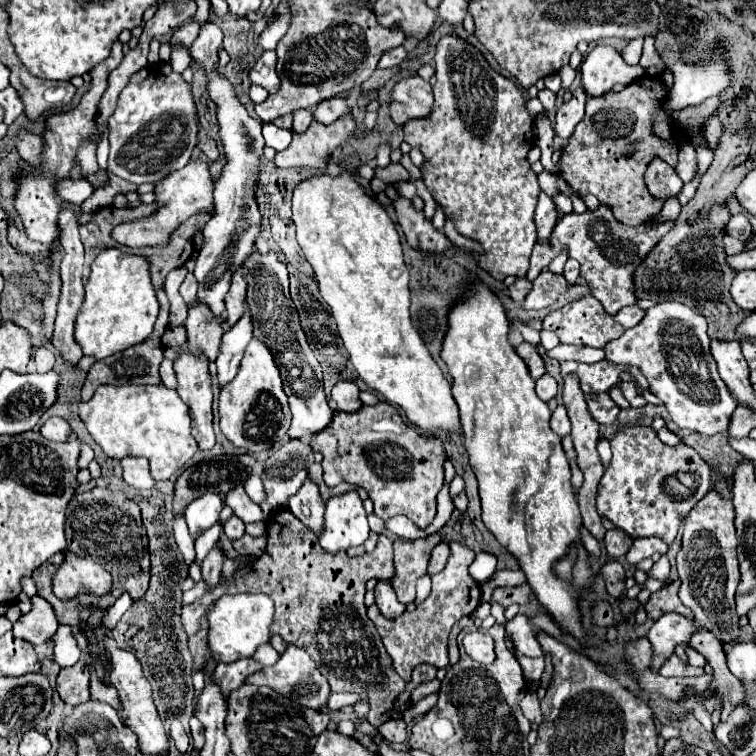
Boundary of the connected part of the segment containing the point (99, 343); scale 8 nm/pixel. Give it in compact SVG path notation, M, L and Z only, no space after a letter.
M107 247L95 257L85 285L85 301L75 321L75 339L85 355L93 355L97 359L109 357L147 339L153 331L159 301L155 297L147 265L147 257L127 255L115 247Z

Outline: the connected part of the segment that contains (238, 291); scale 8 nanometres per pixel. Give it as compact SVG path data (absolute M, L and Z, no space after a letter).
M235 273L231 279L231 289L225 297L225 307L227 307L227 327L235 325L237 319L245 311L245 291L247 291L247 281L243 279L241 273Z

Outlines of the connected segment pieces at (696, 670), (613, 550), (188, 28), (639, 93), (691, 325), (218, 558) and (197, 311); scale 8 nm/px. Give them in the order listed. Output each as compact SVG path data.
M675 653L671 655L671 659L667 659L663 663L663 667L659 669L659 673L663 677L697 677L697 675L703 675L703 669L701 667L687 667Z
M611 529L605 533L605 549L611 559L623 557L631 545L633 545L633 539L625 535L621 529Z
M193 21L193 23L187 23L187 25L179 27L179 29L175 31L175 35L171 37L171 45L173 45L173 43L183 43L185 47L189 47L189 45L195 41L195 37L199 35L199 31L201 31L203 25L205 25L205 23Z
M649 75L629 83L619 93L609 91L601 97L591 97L583 121L575 127L575 133L563 149L559 165L567 185L579 197L593 193L603 205L609 205L615 219L625 225L637 227L663 209L665 199L657 199L649 193L645 171L653 159L677 167L677 147L673 139L661 139L653 133L653 113L657 113L667 99L669 91L661 79Z
M677 301L657 303L657 305L653 305L645 311L645 317L641 319L639 325L627 329L619 339L609 341L603 347L603 351L605 351L605 359L613 365L639 367L641 373L649 381L649 391L663 401L671 419L679 427L699 431L699 433L707 433L707 435L715 435L715 433L727 429L729 417L735 411L737 403L735 403L735 399L731 399L731 393L727 391L725 383L721 381L721 377L717 373L717 363L715 363L715 359L709 351L707 321L695 309L691 309L683 303L677 303Z
M219 543L209 551L209 555L203 559L201 567L203 567L203 579L207 579L207 583L215 583L215 579L219 579L219 571L221 565L225 561L225 553L219 547Z
M195 301L189 305L185 329L191 351L203 353L209 357L209 361L215 361L223 335L223 319L219 319L207 303Z

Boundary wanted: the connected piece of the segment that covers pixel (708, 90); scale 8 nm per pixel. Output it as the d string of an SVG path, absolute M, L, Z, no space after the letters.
M725 57L717 59L717 63L709 63L705 67L695 67L695 65L685 65L685 63L675 63L671 67L675 75L675 83L671 89L671 111L679 111L689 105L697 105L705 101L707 97L717 95L723 91L729 83L729 67Z

